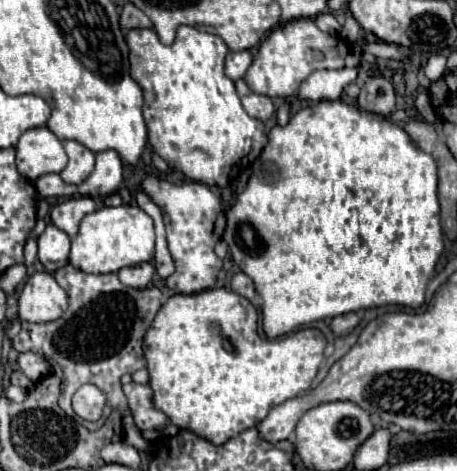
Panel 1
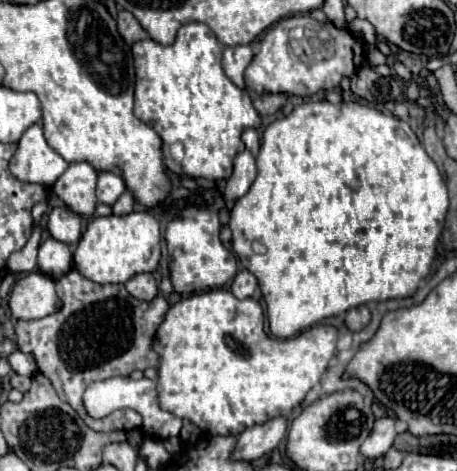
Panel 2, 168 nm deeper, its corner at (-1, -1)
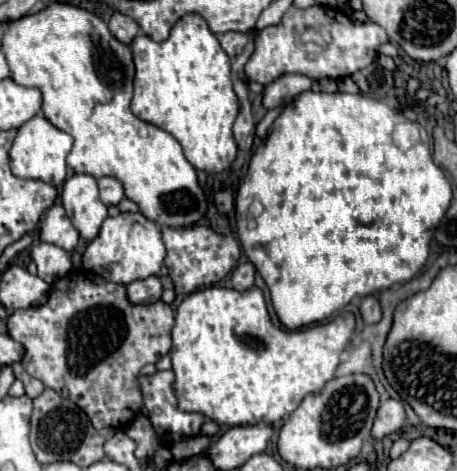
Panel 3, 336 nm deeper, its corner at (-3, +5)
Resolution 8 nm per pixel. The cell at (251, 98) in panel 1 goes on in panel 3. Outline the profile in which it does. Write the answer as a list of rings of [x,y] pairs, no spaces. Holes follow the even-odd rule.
[[[282,75],[282,77],[278,77],[278,81],[272,81],[270,85],[266,85],[264,107],[274,109],[274,107],[290,101],[298,93],[308,91],[310,87],[312,87],[310,77],[306,77],[306,75]]]

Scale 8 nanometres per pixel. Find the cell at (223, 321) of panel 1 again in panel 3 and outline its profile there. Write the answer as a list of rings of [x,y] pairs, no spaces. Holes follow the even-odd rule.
[[[208,287],[208,289],[200,289],[200,291],[194,291],[190,293],[178,307],[176,311],[176,325],[172,329],[172,371],[176,375],[176,381],[174,381],[174,387],[176,387],[176,397],[178,397],[178,407],[182,411],[196,411],[196,413],[204,413],[208,419],[220,423],[220,425],[258,425],[258,423],[266,423],[266,425],[272,425],[280,419],[284,419],[286,415],[290,415],[298,405],[300,401],[310,395],[310,393],[320,393],[324,389],[324,385],[334,379],[334,373],[336,373],[336,367],[340,363],[340,355],[342,351],[348,347],[350,343],[350,337],[354,333],[354,327],[356,327],[356,319],[352,313],[342,313],[338,315],[336,319],[328,321],[328,323],[322,323],[322,325],[312,325],[312,327],[306,327],[306,329],[296,329],[296,331],[282,331],[280,327],[276,327],[268,315],[268,309],[266,309],[266,301],[264,301],[264,295],[258,287],[250,287],[248,291],[234,291],[234,289],[226,289],[226,287]]]

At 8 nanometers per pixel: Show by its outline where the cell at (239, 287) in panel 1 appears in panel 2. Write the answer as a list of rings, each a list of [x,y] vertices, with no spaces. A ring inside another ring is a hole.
[[[244,269],[234,277],[230,289],[232,289],[232,295],[236,295],[236,299],[248,299],[256,291],[256,287],[258,287],[256,277]]]

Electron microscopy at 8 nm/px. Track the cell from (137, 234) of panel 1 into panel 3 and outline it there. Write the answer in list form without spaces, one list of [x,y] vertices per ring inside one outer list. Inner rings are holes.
[[[120,213],[118,217],[108,217],[102,223],[98,237],[88,243],[82,253],[82,265],[100,277],[106,277],[106,281],[128,285],[142,277],[160,275],[164,257],[166,249],[160,227],[154,221],[148,221],[142,213]]]

